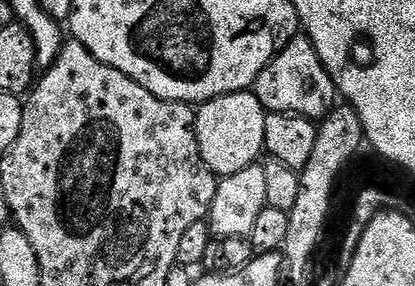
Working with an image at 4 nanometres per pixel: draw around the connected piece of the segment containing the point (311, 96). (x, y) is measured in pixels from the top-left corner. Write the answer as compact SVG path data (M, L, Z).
M299 34L259 74L255 91L266 113L281 112L284 116L302 116L320 122L333 111L339 100L337 87L327 74L315 46L308 36Z

